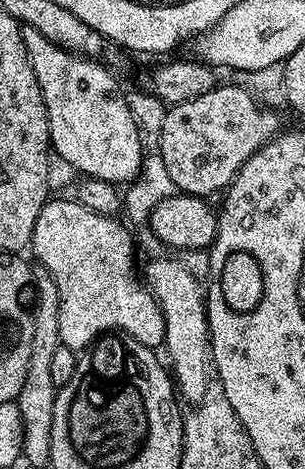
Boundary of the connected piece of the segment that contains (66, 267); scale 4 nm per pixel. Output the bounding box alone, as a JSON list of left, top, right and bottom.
[29,199,166,351]

